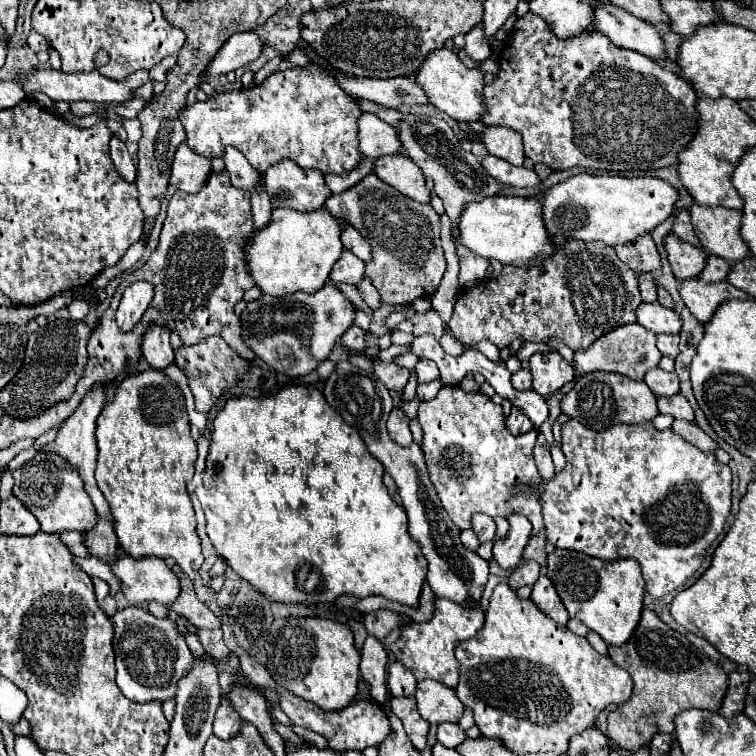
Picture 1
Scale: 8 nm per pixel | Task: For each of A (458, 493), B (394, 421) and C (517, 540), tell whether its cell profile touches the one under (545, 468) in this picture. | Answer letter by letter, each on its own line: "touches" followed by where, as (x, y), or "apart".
A: touches (533, 457)
B: apart
C: apart

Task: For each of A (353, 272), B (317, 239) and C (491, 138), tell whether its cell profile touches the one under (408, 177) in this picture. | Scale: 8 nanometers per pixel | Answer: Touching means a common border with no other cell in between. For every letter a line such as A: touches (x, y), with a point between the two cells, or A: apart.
A: apart
B: apart
C: apart

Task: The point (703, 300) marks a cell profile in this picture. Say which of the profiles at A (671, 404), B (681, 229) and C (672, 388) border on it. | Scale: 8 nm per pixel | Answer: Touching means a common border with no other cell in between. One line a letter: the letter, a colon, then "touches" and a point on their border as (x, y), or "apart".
A: apart
B: apart
C: apart

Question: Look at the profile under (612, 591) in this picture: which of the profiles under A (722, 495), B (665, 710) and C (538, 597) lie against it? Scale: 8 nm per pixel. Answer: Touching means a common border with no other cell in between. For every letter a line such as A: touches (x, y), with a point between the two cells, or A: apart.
A: touches (605, 560)
B: touches (631, 635)
C: touches (558, 595)

